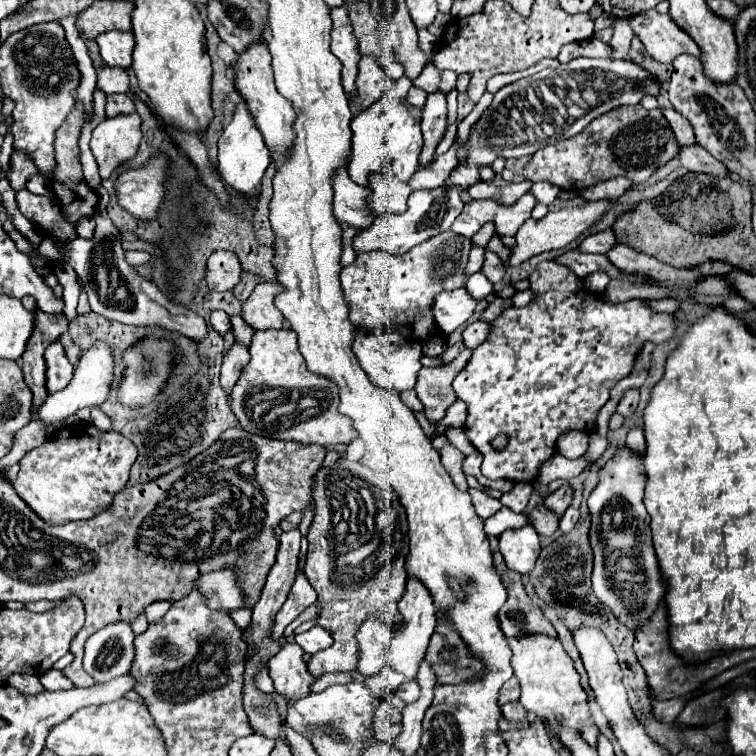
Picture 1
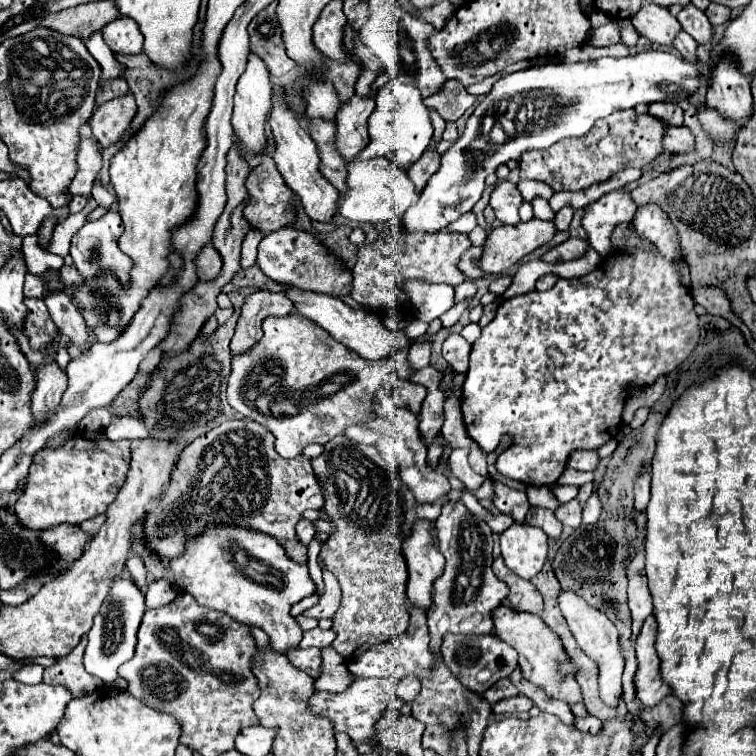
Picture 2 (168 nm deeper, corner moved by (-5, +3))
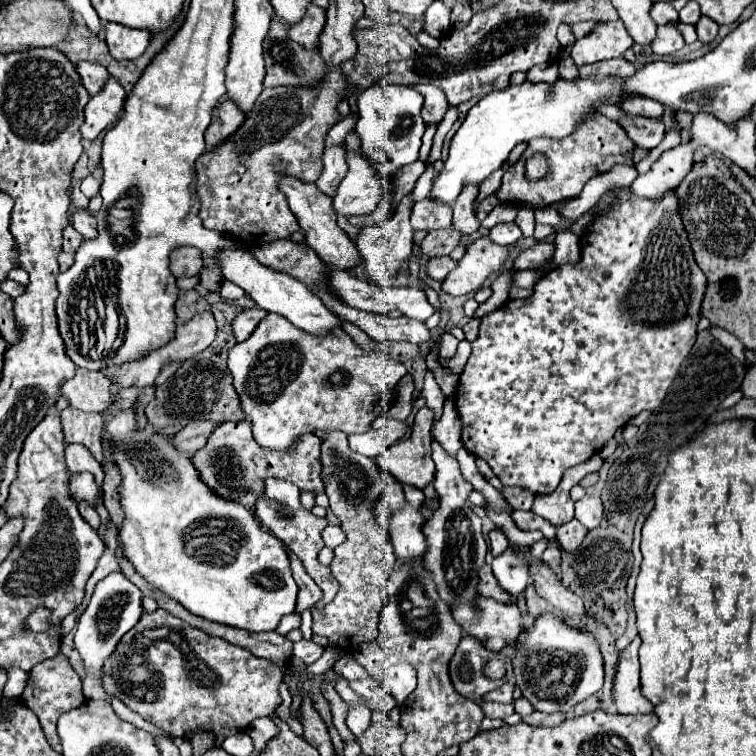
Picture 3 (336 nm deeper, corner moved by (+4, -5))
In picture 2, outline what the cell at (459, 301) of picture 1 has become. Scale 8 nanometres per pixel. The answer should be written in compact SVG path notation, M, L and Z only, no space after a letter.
M407 281L401 287L401 293L407 295L409 303L413 305L415 317L419 321L431 323L439 319L445 311L453 307L453 287L451 285L437 285L437 283L423 283L423 281Z

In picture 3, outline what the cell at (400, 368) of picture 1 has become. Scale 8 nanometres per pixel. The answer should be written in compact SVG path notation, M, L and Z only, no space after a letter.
M226 249L226 251L216 253L216 257L220 259L224 279L230 279L238 287L242 287L246 291L246 295L250 295L260 309L266 309L268 313L278 313L278 315L286 317L298 329L302 329L310 335L316 335L316 337L326 337L336 327L342 327L342 321L330 309L326 309L314 293L304 289L304 285L300 281L260 265L254 257L250 257L250 251L242 251L242 249L230 251L230 249Z

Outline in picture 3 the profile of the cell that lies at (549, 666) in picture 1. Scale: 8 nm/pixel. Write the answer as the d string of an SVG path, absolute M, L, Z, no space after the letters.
M478 597L476 605L478 611L474 611L472 605L458 605L452 609L454 621L466 631L466 635L480 639L490 651L504 653L520 635L520 609L488 597Z

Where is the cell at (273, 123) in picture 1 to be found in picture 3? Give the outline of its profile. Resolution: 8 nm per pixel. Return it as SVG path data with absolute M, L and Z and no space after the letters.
M280 175L278 177L278 185L280 191L284 191L290 211L294 213L294 217L298 219L300 229L306 235L306 243L316 249L316 253L330 265L340 267L340 269L352 269L360 263L360 255L356 245L352 245L352 241L348 239L348 235L336 225L336 213L332 209L332 199L326 197L314 183L304 183L298 177L290 177L290 175Z

